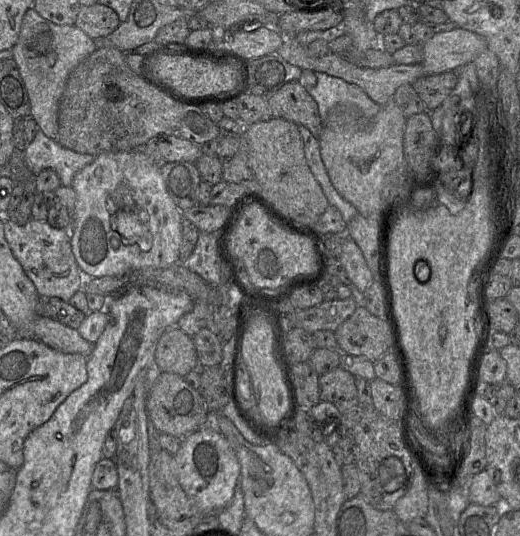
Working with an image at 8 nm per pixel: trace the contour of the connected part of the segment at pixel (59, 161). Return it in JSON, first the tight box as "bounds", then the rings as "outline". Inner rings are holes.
{"bounds":[22,130,95,187],"outline":[[[38,130],[33,141],[22,152],[24,162],[36,176],[44,169],[53,169],[61,185],[71,187],[76,173],[93,162],[95,156],[74,152],[61,146]]]}

